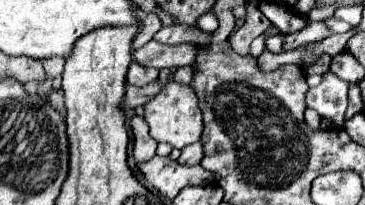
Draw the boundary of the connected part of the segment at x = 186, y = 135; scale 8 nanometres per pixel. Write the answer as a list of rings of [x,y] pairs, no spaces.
[[[170,81],[160,93],[158,97],[154,97],[152,101],[148,101],[144,105],[144,119],[150,125],[150,135],[160,143],[170,143],[172,147],[186,147],[192,145],[196,141],[200,141],[202,135],[202,111],[198,109],[198,97],[194,93],[194,89],[190,89],[190,85],[180,85],[176,81]]]

